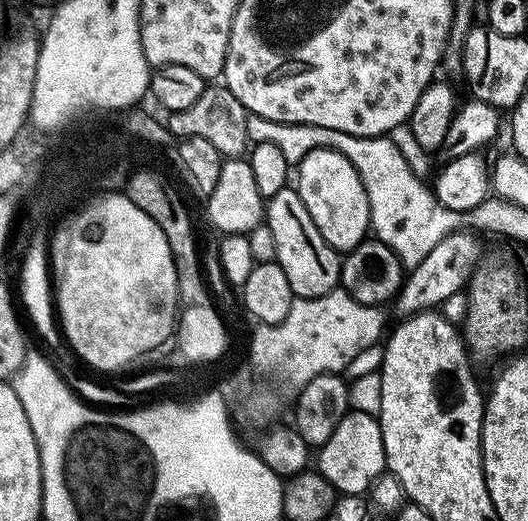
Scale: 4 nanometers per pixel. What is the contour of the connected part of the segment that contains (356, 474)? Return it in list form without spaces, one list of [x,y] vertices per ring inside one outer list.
[[[348,411],[337,431],[318,450],[319,469],[324,481],[343,495],[363,495],[370,490],[376,477],[384,472],[383,436],[378,417]]]

